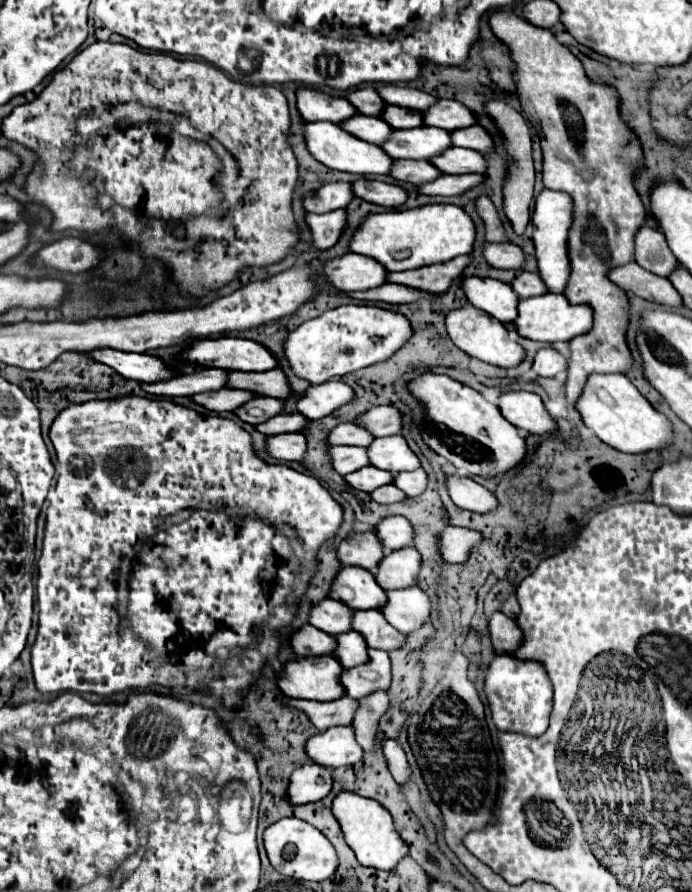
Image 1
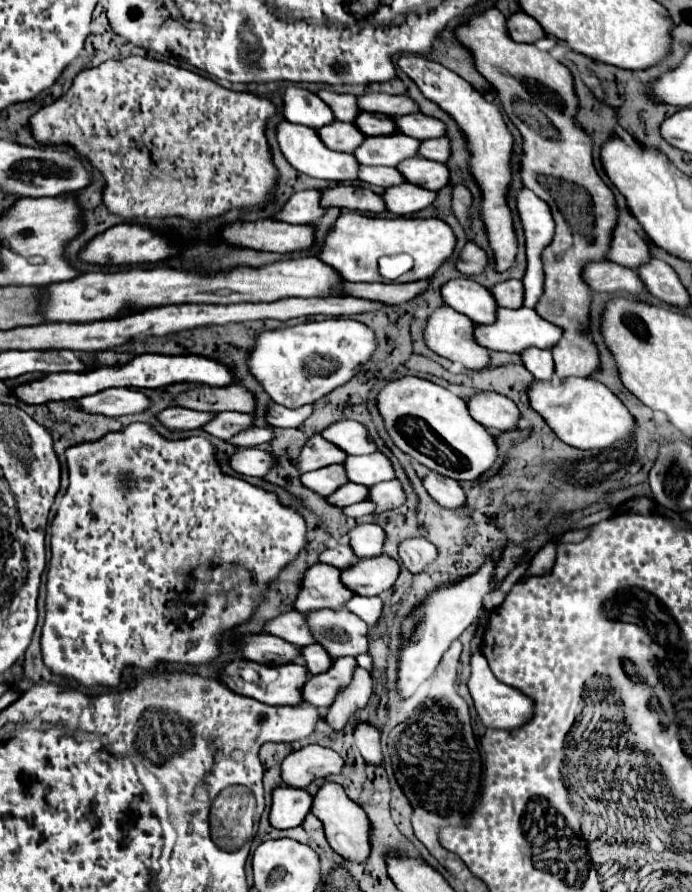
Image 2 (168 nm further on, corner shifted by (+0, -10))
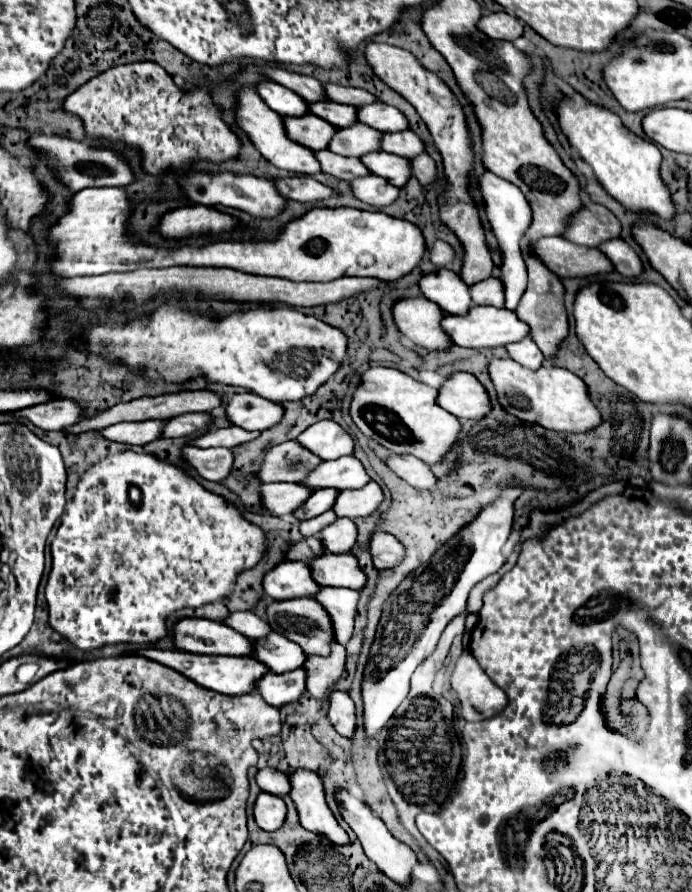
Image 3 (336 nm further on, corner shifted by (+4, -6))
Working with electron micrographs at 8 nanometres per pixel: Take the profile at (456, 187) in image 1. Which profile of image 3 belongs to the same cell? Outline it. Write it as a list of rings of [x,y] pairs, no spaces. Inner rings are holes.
[[[365,176],[365,178],[353,180],[351,186],[353,186],[353,194],[359,200],[363,200],[375,208],[385,208],[385,206],[393,204],[401,194],[401,188],[395,188],[381,176]]]

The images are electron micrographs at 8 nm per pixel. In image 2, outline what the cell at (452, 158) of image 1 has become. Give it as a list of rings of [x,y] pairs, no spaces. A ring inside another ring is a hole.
[[[419,156],[413,160],[403,160],[403,164],[397,164],[397,170],[401,172],[401,176],[405,176],[407,182],[433,192],[447,186],[449,180],[449,170],[445,164],[425,160]]]

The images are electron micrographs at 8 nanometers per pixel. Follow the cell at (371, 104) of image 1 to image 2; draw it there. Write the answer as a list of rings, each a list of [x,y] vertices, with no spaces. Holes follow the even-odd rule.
[[[317,90],[317,94],[321,96],[321,100],[325,100],[325,104],[329,104],[329,108],[335,112],[335,120],[343,120],[343,122],[353,122],[355,116],[359,114],[357,108],[357,98],[353,94],[345,94],[345,92],[333,92],[333,90]]]

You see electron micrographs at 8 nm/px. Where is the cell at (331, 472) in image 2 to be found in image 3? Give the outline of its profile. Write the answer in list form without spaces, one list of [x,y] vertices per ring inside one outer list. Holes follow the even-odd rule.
[[[271,482],[263,484],[261,496],[265,498],[265,508],[275,516],[293,514],[311,496],[313,488],[305,488],[299,482]]]

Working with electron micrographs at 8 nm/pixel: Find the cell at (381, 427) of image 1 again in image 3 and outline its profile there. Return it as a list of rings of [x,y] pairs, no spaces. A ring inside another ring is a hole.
[[[321,420],[309,426],[297,436],[297,440],[323,460],[335,460],[339,456],[353,454],[355,450],[355,440],[333,420]]]

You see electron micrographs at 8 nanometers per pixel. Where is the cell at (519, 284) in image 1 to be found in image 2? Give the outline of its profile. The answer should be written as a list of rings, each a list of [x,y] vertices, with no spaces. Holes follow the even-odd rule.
[[[521,280],[497,282],[489,288],[489,292],[495,296],[497,304],[503,306],[503,308],[521,308],[521,304],[523,304],[523,284],[521,284]]]

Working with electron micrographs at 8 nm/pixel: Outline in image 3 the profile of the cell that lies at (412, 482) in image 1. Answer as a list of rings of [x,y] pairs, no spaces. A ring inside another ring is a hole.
[[[371,480],[369,484],[357,490],[341,490],[333,510],[337,512],[337,516],[345,516],[353,520],[377,512],[379,508],[383,508],[383,504],[385,504],[383,490],[377,482]]]

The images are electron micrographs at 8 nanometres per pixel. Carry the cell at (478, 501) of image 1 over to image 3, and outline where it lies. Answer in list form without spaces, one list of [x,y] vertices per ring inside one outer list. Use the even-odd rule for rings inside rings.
[[[393,454],[393,456],[387,460],[387,466],[389,466],[397,476],[401,476],[405,482],[409,482],[413,488],[433,490],[433,488],[437,486],[435,474],[433,474],[431,468],[429,468],[425,462],[421,462],[419,458]]]

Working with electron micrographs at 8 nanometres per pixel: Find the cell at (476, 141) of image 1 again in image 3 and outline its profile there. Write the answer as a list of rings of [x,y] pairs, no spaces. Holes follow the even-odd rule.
[[[405,130],[405,132],[399,132],[399,134],[397,132],[385,134],[383,150],[389,152],[389,154],[405,156],[405,158],[415,158],[415,156],[425,152],[425,144],[415,132]]]

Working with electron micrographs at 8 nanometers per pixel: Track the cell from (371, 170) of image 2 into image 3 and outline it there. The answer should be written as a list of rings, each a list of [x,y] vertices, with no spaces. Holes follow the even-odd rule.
[[[329,150],[317,152],[317,158],[321,160],[325,174],[337,176],[341,180],[355,180],[355,178],[361,178],[361,176],[371,176],[369,168],[359,158],[339,156],[339,154],[329,152]]]

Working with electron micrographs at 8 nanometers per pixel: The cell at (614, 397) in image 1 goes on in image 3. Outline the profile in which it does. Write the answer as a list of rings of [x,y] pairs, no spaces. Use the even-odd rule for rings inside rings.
[[[493,358],[489,364],[489,374],[495,384],[499,402],[517,418],[533,424],[541,424],[555,432],[591,432],[601,424],[601,410],[589,396],[587,384],[573,372],[557,366],[541,366],[539,370],[529,370],[511,358]]]

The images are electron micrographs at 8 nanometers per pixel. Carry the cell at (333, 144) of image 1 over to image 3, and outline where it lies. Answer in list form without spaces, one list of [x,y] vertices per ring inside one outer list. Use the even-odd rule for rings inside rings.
[[[245,88],[239,92],[239,100],[237,100],[237,120],[239,126],[247,132],[247,136],[253,140],[253,144],[257,146],[257,150],[271,162],[275,164],[279,170],[287,170],[287,172],[295,172],[295,174],[319,174],[321,172],[321,164],[315,156],[315,152],[303,144],[297,144],[295,140],[289,138],[285,124],[283,124],[283,116],[273,112],[263,100],[261,96],[253,90],[253,88]]]

